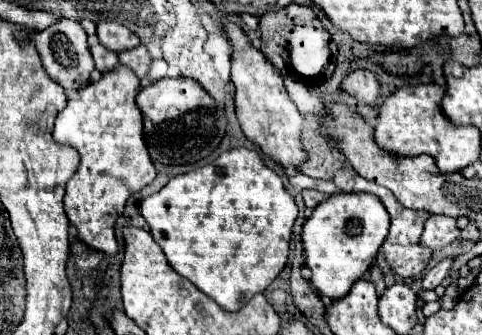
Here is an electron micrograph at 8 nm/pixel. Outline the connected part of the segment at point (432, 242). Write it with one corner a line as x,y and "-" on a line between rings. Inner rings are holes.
429,215
425,223
425,231
421,235
421,243
429,249
441,249
455,241
461,235
457,227
457,219
447,217
447,215

